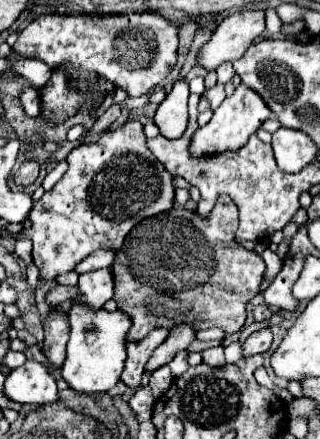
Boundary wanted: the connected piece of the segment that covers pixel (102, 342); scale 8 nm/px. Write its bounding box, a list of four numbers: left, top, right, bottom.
[61,310,129,394]

